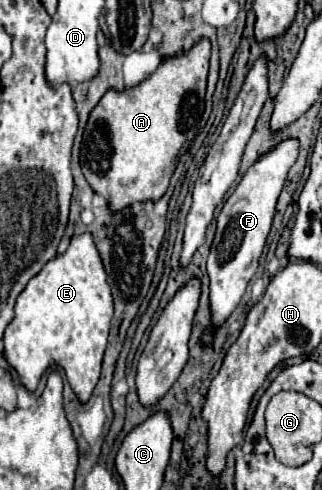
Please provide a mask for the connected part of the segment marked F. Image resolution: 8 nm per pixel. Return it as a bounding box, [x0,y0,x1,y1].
[208,137,300,327]

